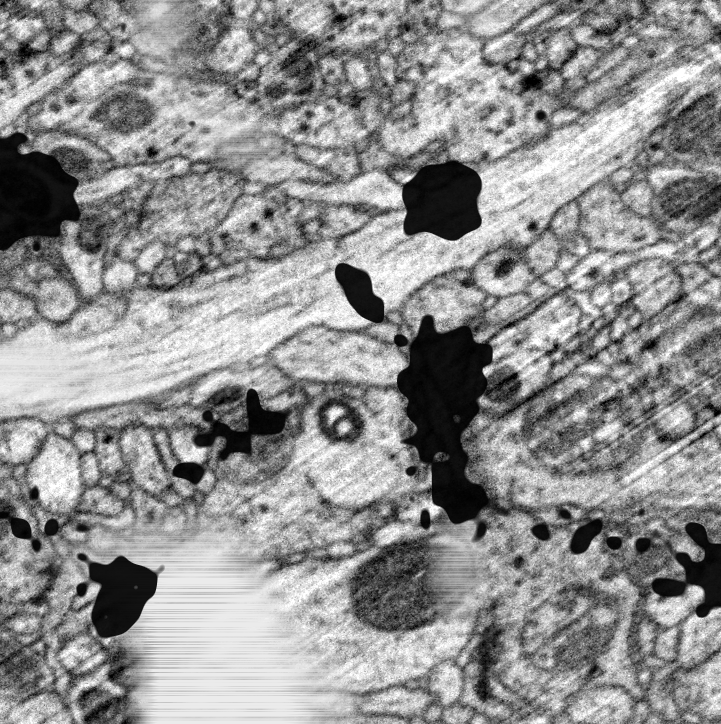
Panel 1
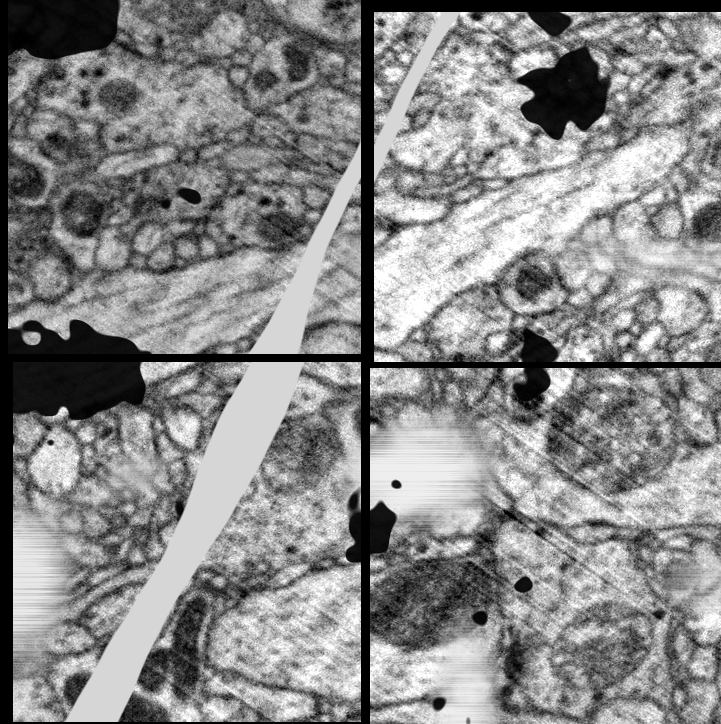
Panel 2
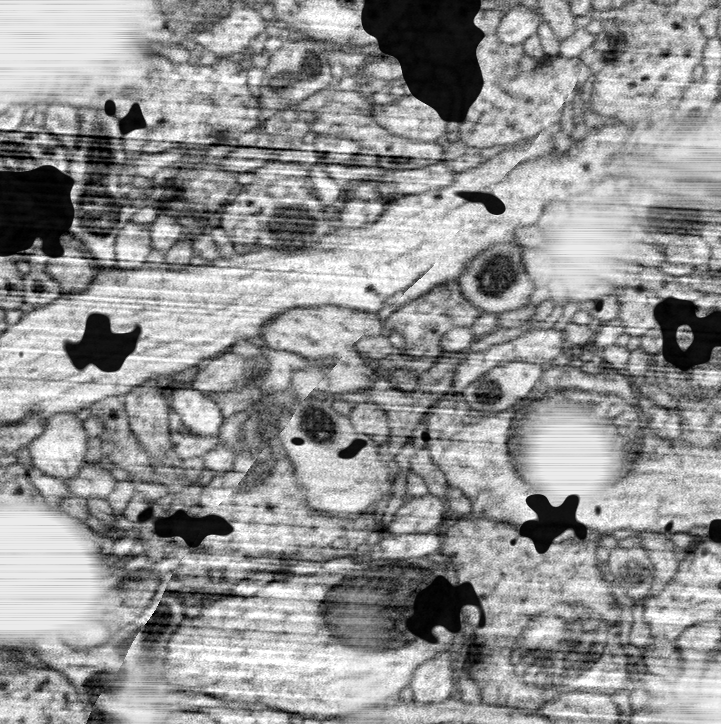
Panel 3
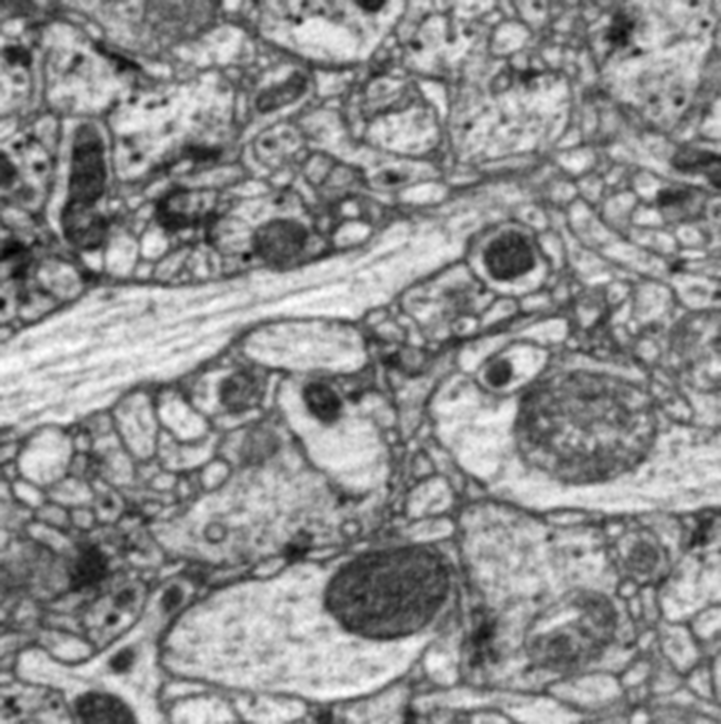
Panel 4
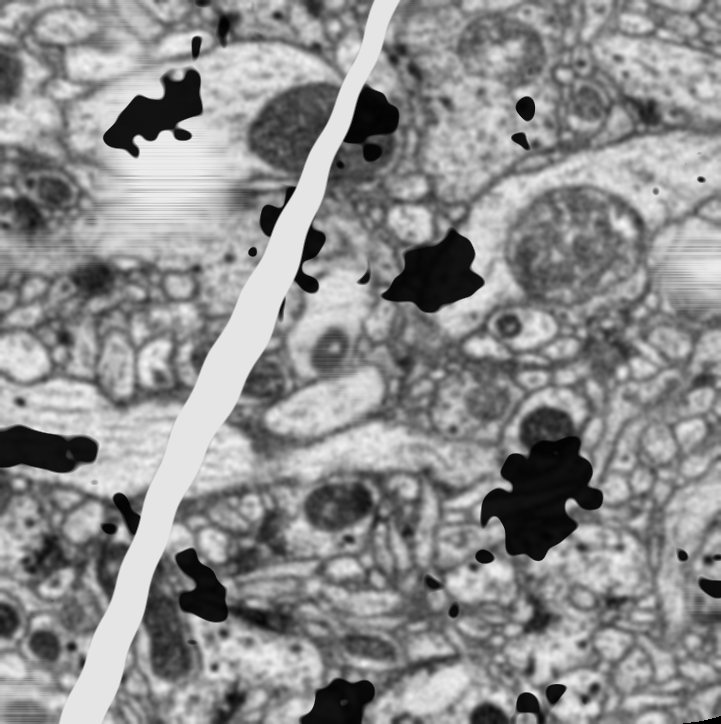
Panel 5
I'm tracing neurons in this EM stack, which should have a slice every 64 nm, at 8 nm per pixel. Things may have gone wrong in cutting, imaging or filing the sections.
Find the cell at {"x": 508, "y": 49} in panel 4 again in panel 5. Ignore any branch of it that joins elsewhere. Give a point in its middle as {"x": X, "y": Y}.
{"x": 609, "y": 642}

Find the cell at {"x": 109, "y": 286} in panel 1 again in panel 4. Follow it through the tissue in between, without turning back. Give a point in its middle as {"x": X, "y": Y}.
{"x": 121, "y": 256}

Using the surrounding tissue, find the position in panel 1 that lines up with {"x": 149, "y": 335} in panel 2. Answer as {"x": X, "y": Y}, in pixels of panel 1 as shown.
{"x": 156, "y": 351}

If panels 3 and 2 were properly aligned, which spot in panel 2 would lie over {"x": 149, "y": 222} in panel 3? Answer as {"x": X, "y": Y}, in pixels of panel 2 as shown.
{"x": 131, "y": 223}

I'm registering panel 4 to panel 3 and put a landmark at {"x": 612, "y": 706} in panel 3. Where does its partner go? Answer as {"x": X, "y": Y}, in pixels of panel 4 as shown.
{"x": 624, "y": 690}

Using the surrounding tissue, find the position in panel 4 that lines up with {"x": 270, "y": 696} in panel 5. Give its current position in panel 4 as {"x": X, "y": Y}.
{"x": 174, "y": 71}

